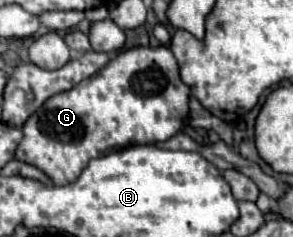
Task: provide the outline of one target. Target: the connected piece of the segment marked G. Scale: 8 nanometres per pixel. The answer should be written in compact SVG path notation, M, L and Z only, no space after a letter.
M134 47L120 51L106 67L104 73L96 73L74 89L50 97L42 109L38 109L22 127L24 139L16 149L16 159L44 171L54 185L66 185L78 179L86 163L100 157L114 145L146 145L160 143L176 135L188 119L188 95L190 89L182 83L178 65L170 49L166 47Z

